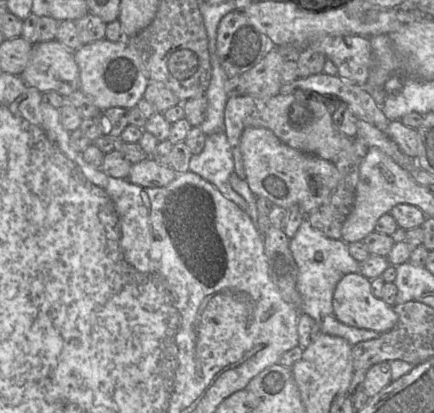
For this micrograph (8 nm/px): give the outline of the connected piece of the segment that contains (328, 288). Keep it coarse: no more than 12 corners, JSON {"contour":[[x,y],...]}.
{"contour":[[305,219],[289,248],[301,312],[352,346],[380,336],[345,325],[333,294],[361,263]]}

